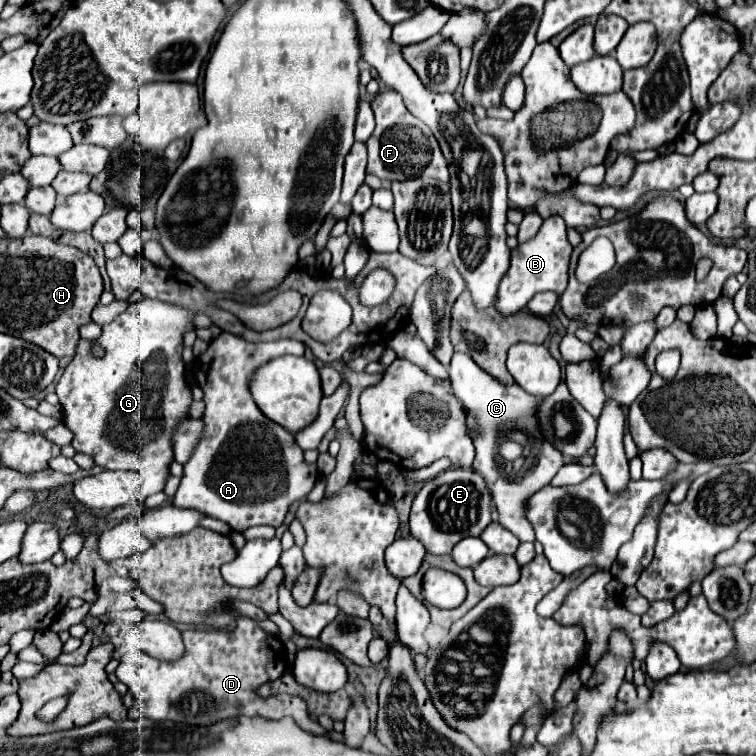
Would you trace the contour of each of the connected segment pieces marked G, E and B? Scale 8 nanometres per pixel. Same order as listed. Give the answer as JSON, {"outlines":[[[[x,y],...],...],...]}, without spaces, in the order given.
{"outlines":[[[[143,298],[119,314],[111,324],[103,326],[99,344],[107,350],[103,360],[87,356],[87,340],[79,340],[75,356],[65,368],[57,382],[57,396],[63,408],[63,424],[73,432],[71,446],[93,458],[95,466],[105,470],[135,470],[143,476],[143,496],[157,494],[165,488],[169,478],[169,466],[173,462],[171,436],[179,426],[179,420],[189,416],[189,406],[193,402],[191,388],[185,382],[185,364],[181,360],[183,334],[193,330],[193,312],[183,310],[175,304],[161,300]]],[[[449,468],[437,478],[423,484],[415,494],[409,528],[429,554],[449,554],[453,546],[467,538],[479,536],[491,524],[491,494],[485,480],[471,468]]],[[[558,215],[551,216],[551,220],[543,220],[537,236],[511,250],[511,266],[499,284],[495,310],[499,314],[517,314],[539,292],[555,292],[557,296],[561,296],[567,288],[571,250],[573,246],[567,240],[563,220],[559,220]]]]}

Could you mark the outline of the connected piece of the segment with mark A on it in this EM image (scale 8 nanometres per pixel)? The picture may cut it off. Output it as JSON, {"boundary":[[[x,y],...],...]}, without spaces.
{"boundary":[[[223,332],[217,340],[211,342],[209,350],[197,360],[201,362],[201,388],[205,392],[205,436],[195,448],[191,460],[185,464],[185,474],[181,478],[181,486],[173,496],[173,504],[179,508],[195,508],[211,518],[217,518],[231,526],[235,532],[245,532],[251,526],[273,526],[279,528],[285,520],[289,506],[297,500],[303,500],[319,480],[317,466],[311,466],[303,458],[303,450],[295,444],[293,436],[279,428],[279,424],[271,422],[263,412],[259,412],[251,392],[249,378],[259,364],[267,364],[267,360],[283,354],[303,356],[305,346],[297,340],[277,340],[277,342],[247,342],[235,334]]]}

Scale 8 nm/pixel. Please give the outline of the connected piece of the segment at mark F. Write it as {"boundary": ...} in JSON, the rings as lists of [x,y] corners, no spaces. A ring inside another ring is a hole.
{"boundary":[[[395,90],[379,92],[375,100],[371,102],[373,114],[375,114],[375,130],[371,138],[367,140],[369,148],[369,164],[367,172],[379,176],[381,180],[409,180],[417,176],[429,176],[437,180],[449,180],[447,162],[441,154],[441,148],[429,130],[427,124],[423,124],[419,118],[415,118],[403,104],[401,96]],[[417,144],[427,144],[427,150],[417,148]]]}

